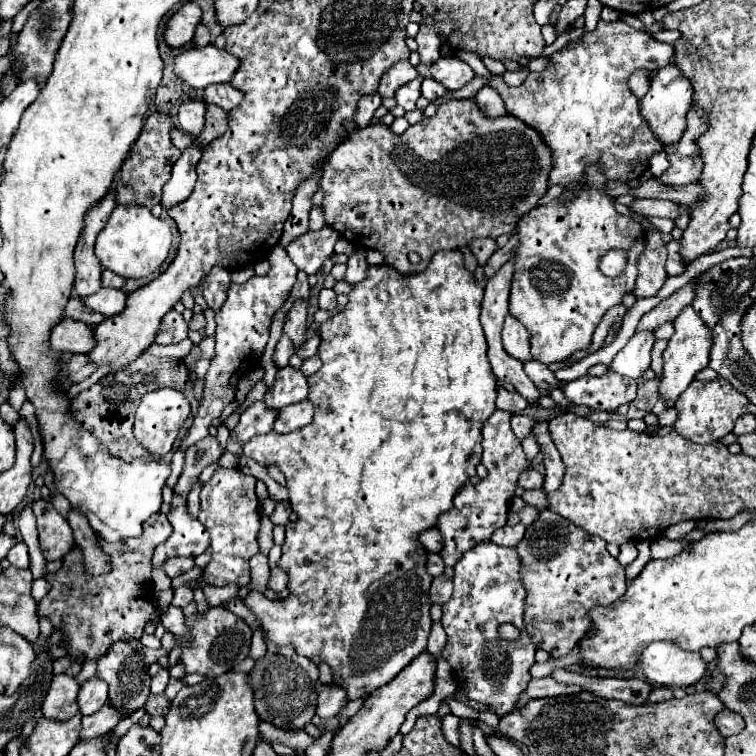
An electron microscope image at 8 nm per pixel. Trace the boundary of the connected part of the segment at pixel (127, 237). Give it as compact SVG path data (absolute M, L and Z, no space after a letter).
M117 205L107 225L97 235L95 255L105 269L111 269L113 273L125 279L129 277L137 279L137 277L147 277L165 263L171 251L171 243L173 235L167 221L155 217L149 209L143 209L141 205Z

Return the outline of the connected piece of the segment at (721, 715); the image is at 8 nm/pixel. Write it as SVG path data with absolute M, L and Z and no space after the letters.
M723 709L715 715L715 727L723 737L737 735L743 731L743 717L739 717L739 713L731 709Z

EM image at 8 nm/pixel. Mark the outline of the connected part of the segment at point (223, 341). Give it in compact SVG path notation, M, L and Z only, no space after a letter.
M275 245L271 249L271 255L267 260L271 263L271 271L265 277L251 277L249 281L237 285L233 283L227 291L227 301L223 307L215 313L217 321L217 345L215 345L215 357L211 359L211 367L205 377L205 393L203 399L199 401L199 411L195 415L195 421L183 439L181 447L187 449L189 445L197 443L199 439L209 435L209 425L213 419L221 415L221 411L235 401L235 389L237 389L237 379L259 361L267 341L269 341L269 327L275 311L283 305L285 295L291 291L297 275L297 267L291 265L291 259L287 257L287 252L283 247Z

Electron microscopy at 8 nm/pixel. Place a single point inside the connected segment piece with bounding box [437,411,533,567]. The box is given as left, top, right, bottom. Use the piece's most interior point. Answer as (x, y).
(478, 511)

